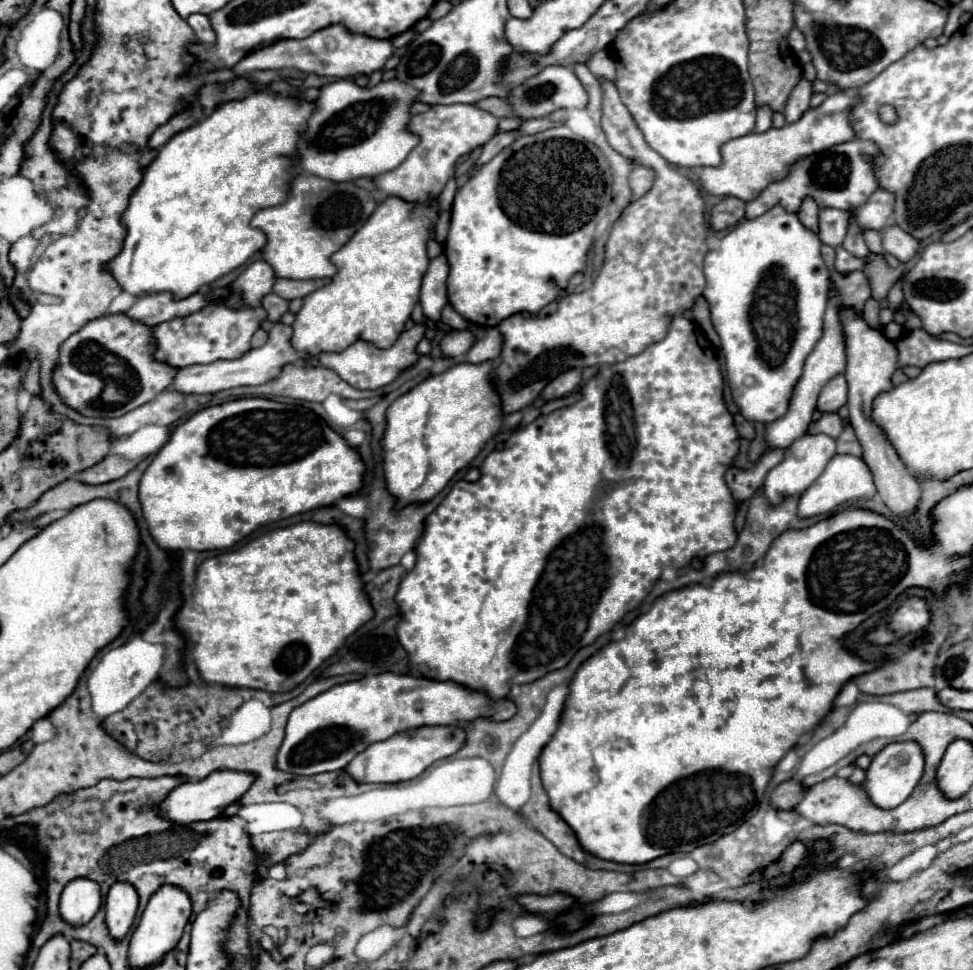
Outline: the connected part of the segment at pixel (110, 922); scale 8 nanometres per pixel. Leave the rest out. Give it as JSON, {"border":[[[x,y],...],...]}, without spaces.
{"border":[[[117,882],[111,886],[105,902],[105,926],[115,940],[123,940],[133,926],[139,896],[135,888],[127,882]]]}

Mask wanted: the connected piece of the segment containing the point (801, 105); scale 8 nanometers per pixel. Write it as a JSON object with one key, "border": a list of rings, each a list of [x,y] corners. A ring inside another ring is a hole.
{"border":[[[803,78],[803,80],[795,86],[795,90],[791,92],[791,96],[789,96],[789,100],[787,100],[787,106],[785,106],[785,118],[787,118],[789,124],[791,124],[791,122],[797,122],[797,120],[805,114],[805,110],[809,108],[811,94],[813,94],[811,82]]]}

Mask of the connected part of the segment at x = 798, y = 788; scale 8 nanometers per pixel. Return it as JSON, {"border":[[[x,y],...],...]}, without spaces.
{"border":[[[797,778],[787,780],[787,782],[779,784],[773,790],[773,794],[771,794],[771,808],[775,808],[775,810],[791,810],[801,800],[803,792],[805,792],[805,788],[801,786],[801,782]]]}

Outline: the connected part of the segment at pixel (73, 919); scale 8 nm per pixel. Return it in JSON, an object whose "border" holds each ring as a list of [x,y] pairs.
{"border":[[[75,878],[65,886],[59,902],[61,918],[71,926],[87,924],[101,906],[99,884],[87,878]]]}

